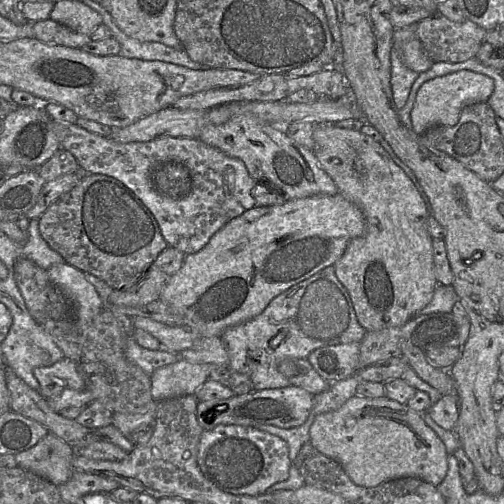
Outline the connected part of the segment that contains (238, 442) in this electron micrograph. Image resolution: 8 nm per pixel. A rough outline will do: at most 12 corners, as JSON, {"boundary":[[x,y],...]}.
{"boundary":[[252,426],[201,434],[220,490],[257,496],[289,477],[287,443]]}

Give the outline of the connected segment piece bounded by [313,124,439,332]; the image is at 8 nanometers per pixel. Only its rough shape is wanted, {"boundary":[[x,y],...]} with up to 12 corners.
{"boundary":[[319,124],[319,166],[366,230],[333,265],[366,332],[439,285],[431,217],[384,148]]}

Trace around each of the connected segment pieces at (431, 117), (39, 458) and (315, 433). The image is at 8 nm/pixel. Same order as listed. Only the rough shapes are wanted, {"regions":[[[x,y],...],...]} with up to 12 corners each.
{"regions":[[[461,70],[428,80],[411,112],[420,136],[487,102],[492,79]],[[49,432],[15,454],[19,467],[60,486],[74,449]],[[355,395],[309,442],[353,483],[438,486],[446,448],[421,414]]]}

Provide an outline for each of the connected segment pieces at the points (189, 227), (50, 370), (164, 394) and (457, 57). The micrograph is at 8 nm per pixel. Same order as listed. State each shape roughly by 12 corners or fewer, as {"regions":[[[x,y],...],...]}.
{"regions":[[[51,117],[81,172],[121,182],[168,246],[200,251],[255,206],[199,139],[118,143]],[[66,357],[34,368],[46,399],[86,387],[75,362]],[[178,358],[151,375],[160,402],[194,395],[216,366]],[[440,14],[415,31],[434,63],[474,58],[488,32]]]}

